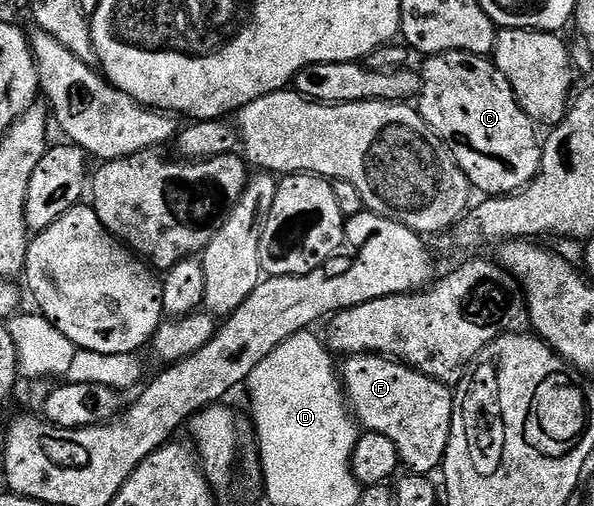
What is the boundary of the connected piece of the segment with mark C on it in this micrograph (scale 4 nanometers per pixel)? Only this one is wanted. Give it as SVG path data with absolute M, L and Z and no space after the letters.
M449 51L448 53L433 53L426 58L427 61L421 68L421 84L419 86L419 95L417 98L417 108L419 113L425 119L425 123L435 132L435 136L443 143L444 149L450 153L451 157L461 167L461 171L467 176L467 181L472 190L483 192L483 195L493 197L502 197L504 193L515 193L518 189L523 189L532 181L539 173L539 164L541 163L541 137L535 134L537 130L536 122L531 120L529 115L525 115L525 111L517 103L513 87L509 83L509 79L505 79L505 75L501 75L501 71L496 67L494 60L487 57L478 57L472 53L462 53L461 51Z

